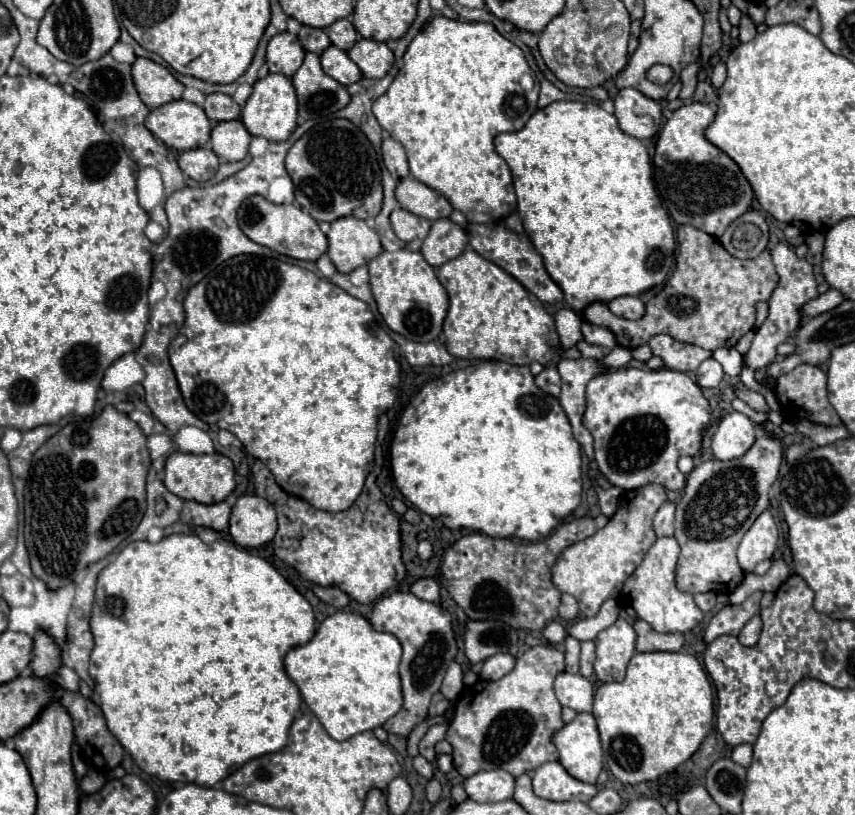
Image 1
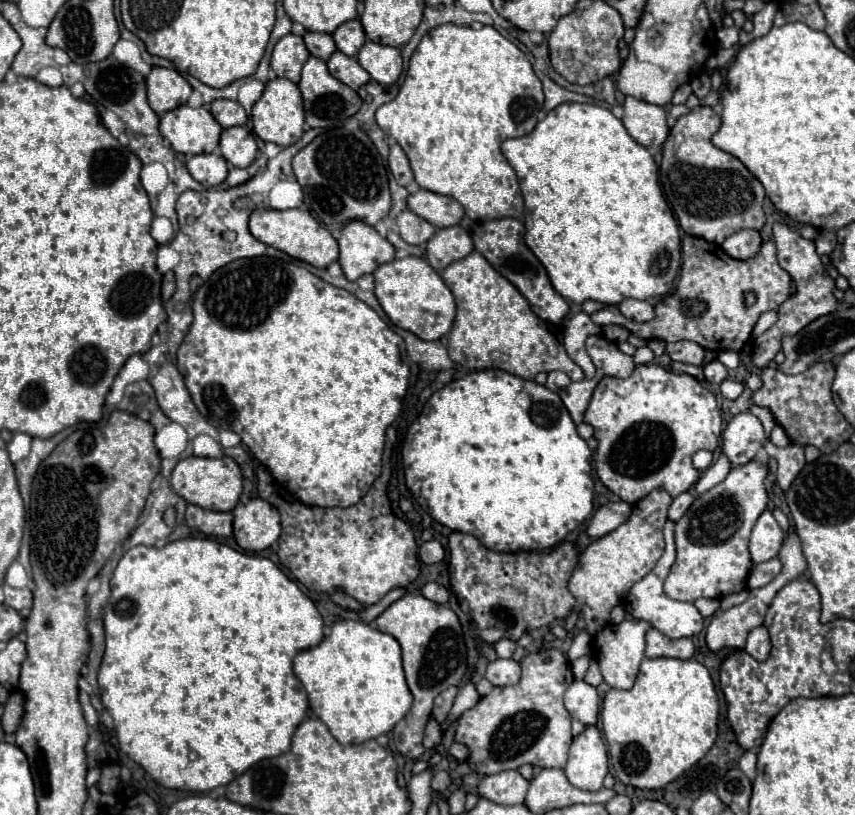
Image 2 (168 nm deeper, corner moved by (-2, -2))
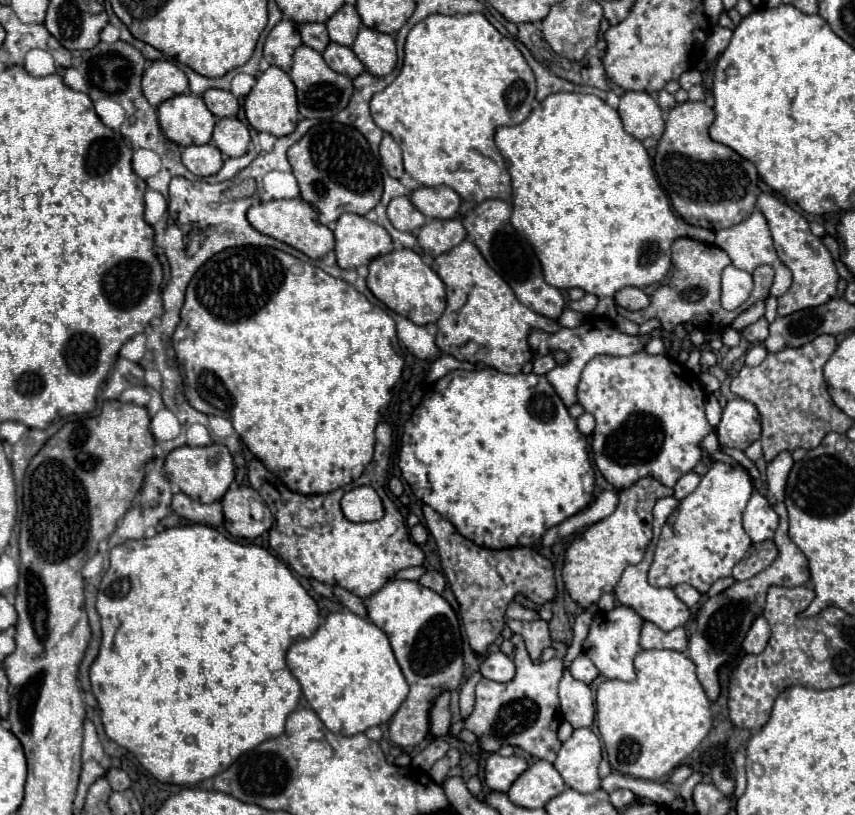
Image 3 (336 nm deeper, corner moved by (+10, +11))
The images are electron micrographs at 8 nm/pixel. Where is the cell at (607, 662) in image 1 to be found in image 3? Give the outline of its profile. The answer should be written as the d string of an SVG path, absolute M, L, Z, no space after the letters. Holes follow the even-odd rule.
M616 606L610 612L596 612L594 620L590 624L590 632L584 640L584 654L596 664L602 676L606 678L618 678L618 680L634 680L634 666L632 660L640 650L638 638L640 638L640 628L644 620L642 616L628 608L628 606Z

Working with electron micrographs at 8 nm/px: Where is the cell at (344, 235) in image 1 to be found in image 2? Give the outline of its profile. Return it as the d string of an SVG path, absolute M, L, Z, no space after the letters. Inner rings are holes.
M362 221L346 223L344 229L342 229L342 237L338 239L338 245L340 245L340 259L338 259L338 263L342 265L344 275L350 281L356 281L362 275L374 273L378 269L378 265L390 263L394 259L394 245L386 237L382 237L374 227L362 223Z

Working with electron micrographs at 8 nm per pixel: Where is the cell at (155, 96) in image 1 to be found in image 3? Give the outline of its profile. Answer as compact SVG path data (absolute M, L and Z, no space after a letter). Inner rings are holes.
M154 60L142 76L142 92L152 106L182 94L188 88L186 74L170 60Z

